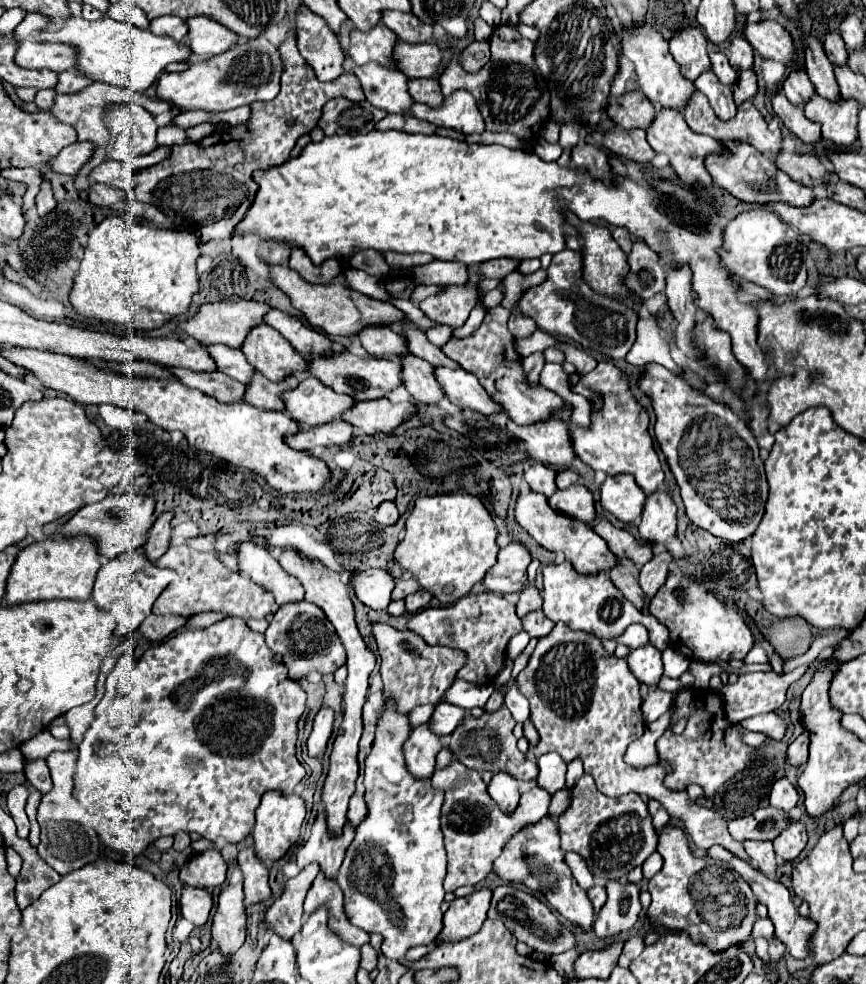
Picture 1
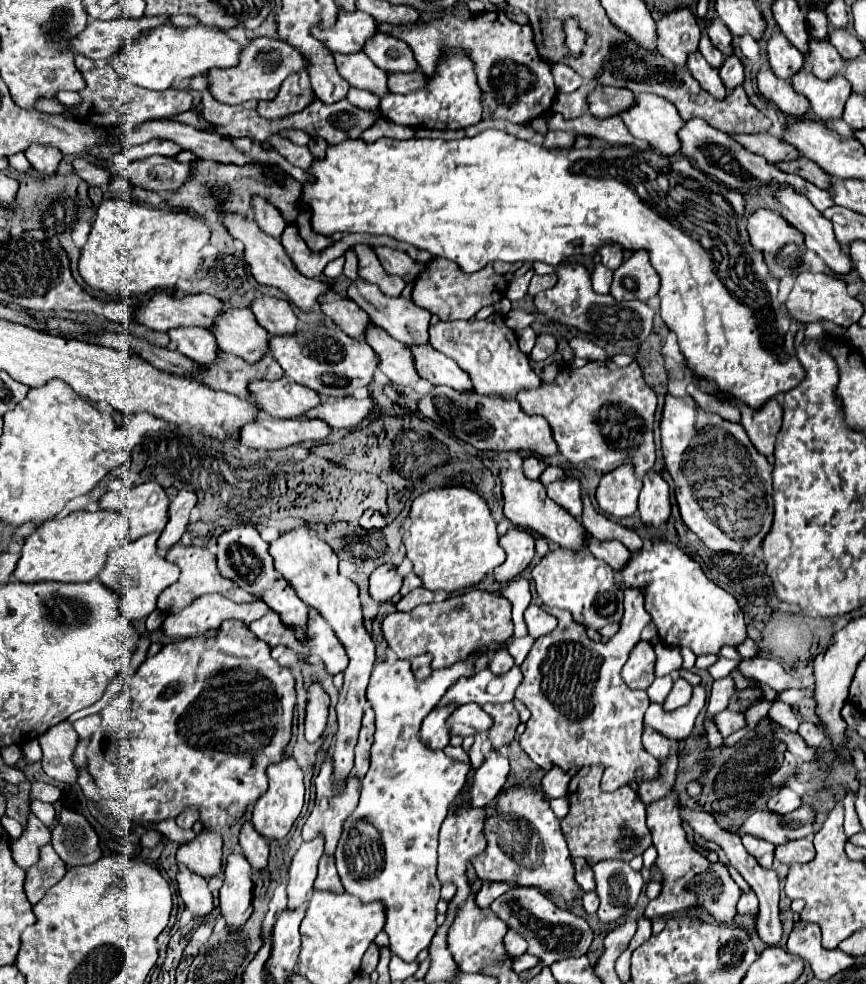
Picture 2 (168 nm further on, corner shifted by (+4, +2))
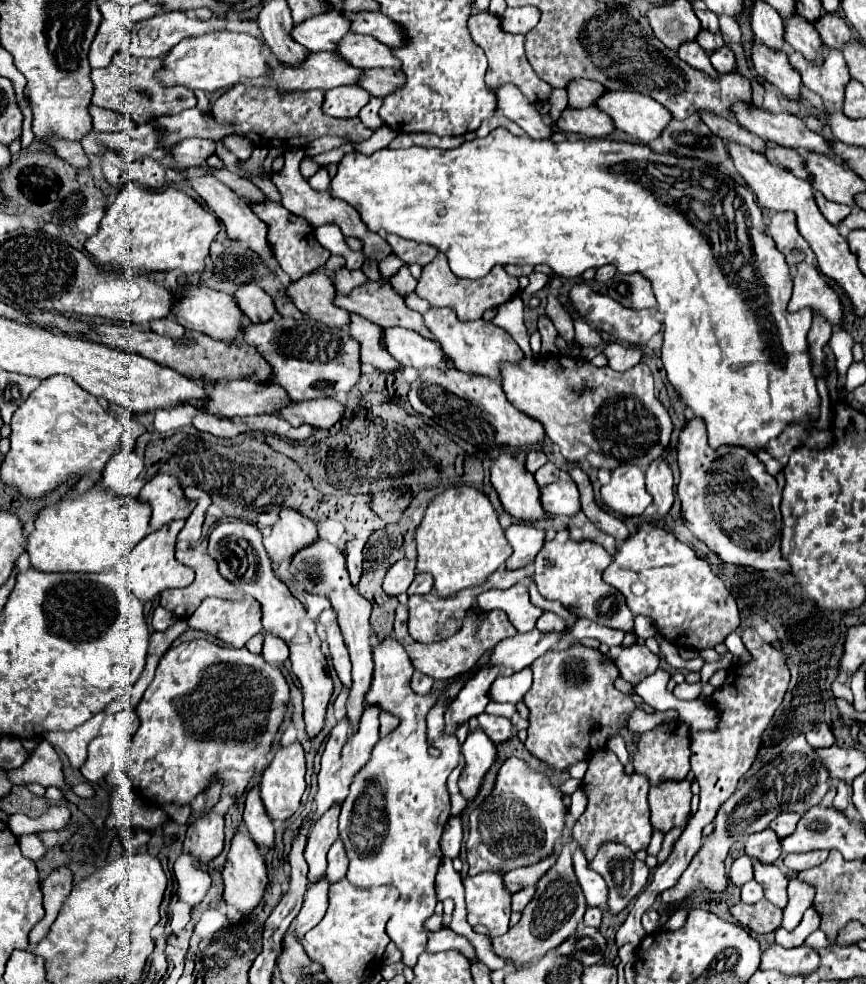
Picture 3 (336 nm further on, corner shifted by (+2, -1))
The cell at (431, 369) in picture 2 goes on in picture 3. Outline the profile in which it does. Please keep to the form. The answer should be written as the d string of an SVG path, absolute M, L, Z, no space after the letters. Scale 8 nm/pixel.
M386 327L384 347L404 367L414 367L420 371L426 367L444 365L444 353L436 341L424 339L420 333L404 327Z

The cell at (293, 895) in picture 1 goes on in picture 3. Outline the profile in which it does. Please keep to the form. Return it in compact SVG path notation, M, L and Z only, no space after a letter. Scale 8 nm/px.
M340 803L332 805L312 827L308 845L304 851L304 857L310 865L308 879L310 883L316 881L320 875L326 871L326 853L332 847L332 843L338 839L338 813L340 813Z

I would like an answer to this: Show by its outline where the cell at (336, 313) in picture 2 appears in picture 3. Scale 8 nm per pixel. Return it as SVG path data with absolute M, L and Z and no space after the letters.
M314 271L286 287L286 295L292 299L300 313L314 317L320 323L346 329L348 327L348 311L332 305L332 297L336 289L332 279L326 273Z

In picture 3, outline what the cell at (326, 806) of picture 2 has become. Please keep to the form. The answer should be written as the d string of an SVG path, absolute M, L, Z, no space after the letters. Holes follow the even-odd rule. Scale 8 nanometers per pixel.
M366 705L360 725L356 729L356 733L348 739L348 731L350 731L350 723L344 717L342 721L338 721L338 725L332 729L330 739L326 743L326 751L324 751L321 758L321 767L318 773L318 791L314 801L316 801L316 819L328 811L336 801L344 801L344 797L348 795L348 787L352 783L352 777L360 771L360 765L364 765L364 761L368 761L378 737L378 713L380 707L378 705ZM348 739L348 741L346 741ZM346 743L346 745L344 745Z

